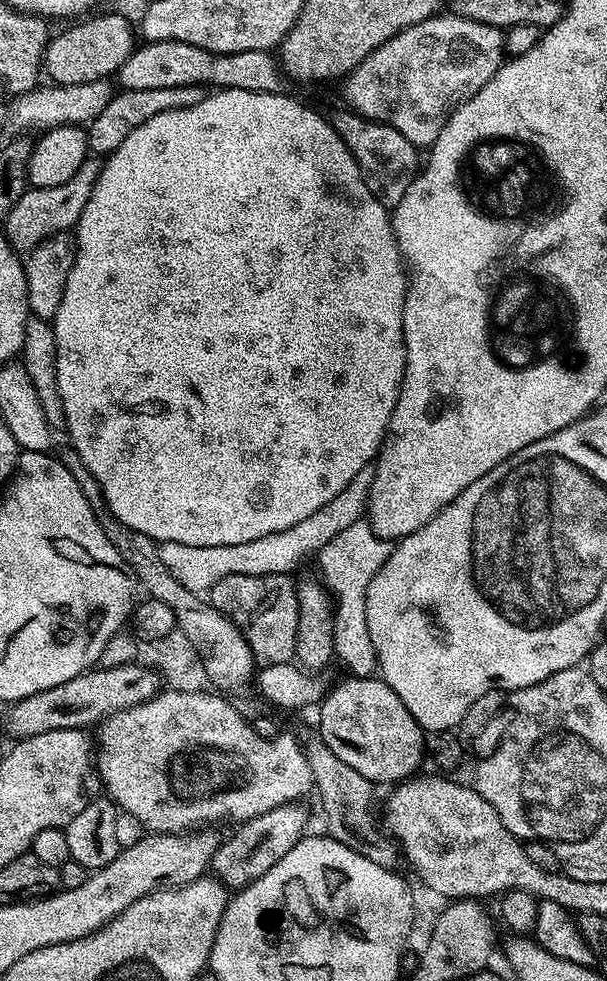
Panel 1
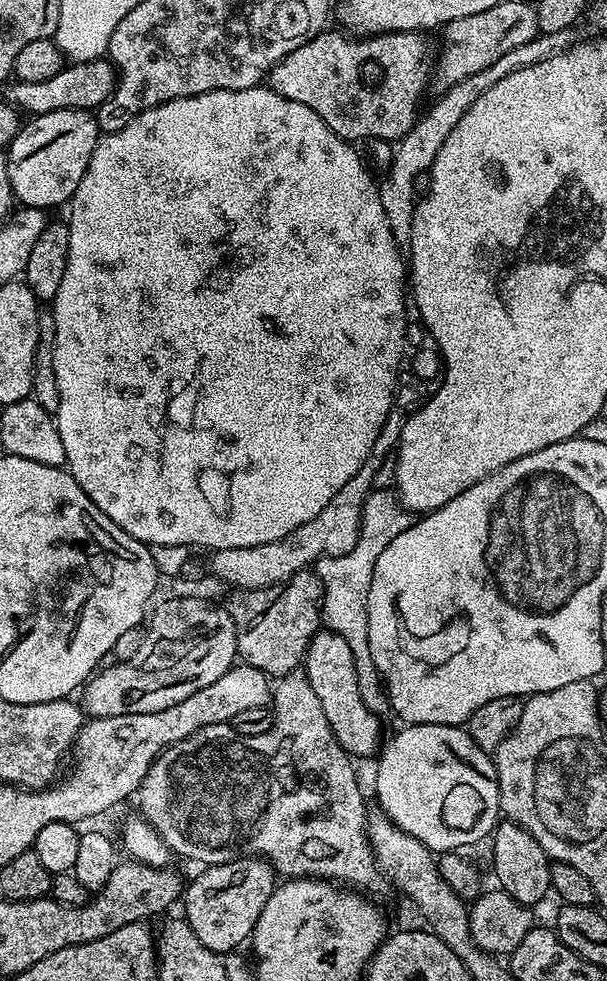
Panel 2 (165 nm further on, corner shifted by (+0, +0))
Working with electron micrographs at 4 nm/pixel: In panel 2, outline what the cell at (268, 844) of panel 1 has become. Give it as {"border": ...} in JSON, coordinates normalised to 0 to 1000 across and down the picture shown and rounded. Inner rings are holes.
{"border":[[[395,874],[382,877],[379,880],[341,882],[316,899],[308,900],[300,913],[300,923],[303,922],[303,937],[320,948],[329,960],[346,966],[346,968],[361,972],[384,971],[400,959],[402,961],[414,955],[417,945],[420,944],[432,925],[448,913],[455,904],[453,886],[438,877],[427,874]]]}

